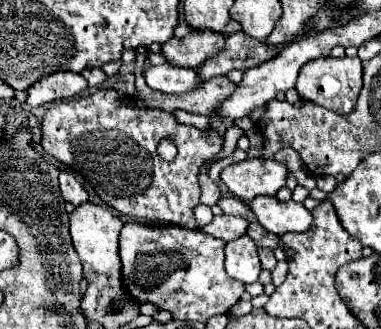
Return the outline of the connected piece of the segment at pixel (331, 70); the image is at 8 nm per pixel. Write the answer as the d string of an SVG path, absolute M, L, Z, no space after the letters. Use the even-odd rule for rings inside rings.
M321 57L321 59L313 59L307 65L301 67L301 73L297 77L295 89L299 91L299 97L303 101L311 101L317 103L325 109L331 109L339 115L347 115L355 109L355 101L359 97L361 91L361 61L343 57L343 59L335 59L335 57Z

